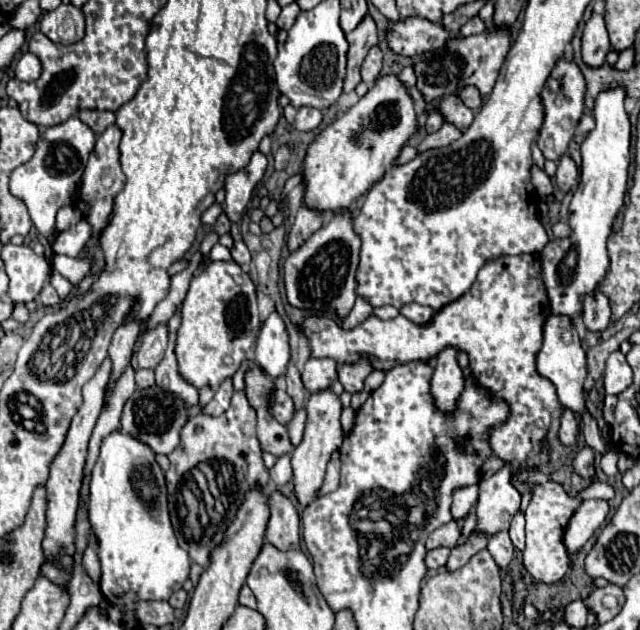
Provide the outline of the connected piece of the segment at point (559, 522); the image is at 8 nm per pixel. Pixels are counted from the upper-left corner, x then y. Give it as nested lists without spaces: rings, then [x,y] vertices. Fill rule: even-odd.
[[[522,465],[514,471],[514,479],[520,483],[530,483],[534,487],[530,505],[524,511],[524,517],[526,517],[524,567],[534,577],[534,581],[552,585],[552,583],[560,581],[568,571],[570,559],[568,559],[568,551],[566,551],[562,539],[564,539],[564,531],[566,531],[566,525],[568,525],[572,513],[584,499],[606,499],[606,501],[612,499],[614,489],[608,483],[594,481],[586,489],[582,489],[578,495],[568,495],[560,483],[550,479],[550,475],[542,473],[538,467],[526,467],[526,465]]]

